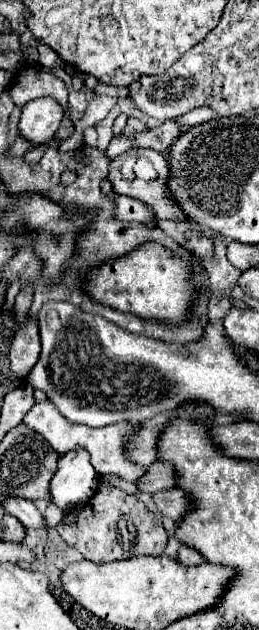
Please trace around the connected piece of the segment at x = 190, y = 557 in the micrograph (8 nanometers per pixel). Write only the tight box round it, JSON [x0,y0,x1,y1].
[175,546,205,566]

